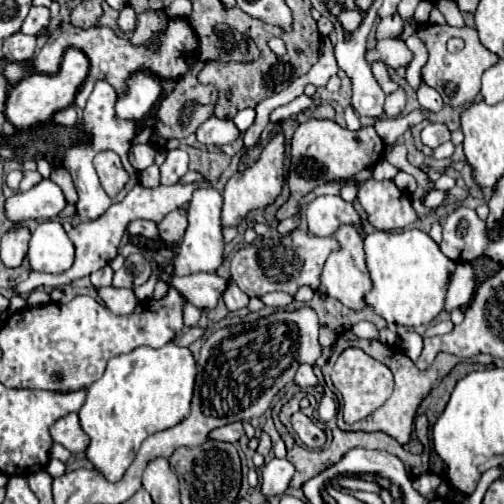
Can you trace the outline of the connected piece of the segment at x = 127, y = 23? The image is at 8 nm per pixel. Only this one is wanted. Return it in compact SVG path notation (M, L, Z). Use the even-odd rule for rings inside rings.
M124 4L124 8L120 10L118 26L120 26L124 32L128 32L128 30L132 30L132 22L134 22L134 20L136 20L136 18L134 18L134 6Z

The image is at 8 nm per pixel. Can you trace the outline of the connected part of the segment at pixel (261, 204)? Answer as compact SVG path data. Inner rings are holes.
M276 134L270 144L262 150L258 162L250 168L246 168L244 172L234 174L224 188L224 206L222 206L222 228L230 228L230 226L238 226L246 214L250 210L256 208L266 208L268 204L272 204L276 200L276 196L282 190L282 162L284 162L284 136Z

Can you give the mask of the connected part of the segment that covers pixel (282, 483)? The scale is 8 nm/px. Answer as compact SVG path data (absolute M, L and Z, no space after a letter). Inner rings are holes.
M272 458L268 464L262 468L262 482L260 490L266 496L282 496L294 476L294 466L286 458Z

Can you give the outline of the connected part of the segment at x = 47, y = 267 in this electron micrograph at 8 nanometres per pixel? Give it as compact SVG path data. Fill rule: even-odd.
M44 220L36 226L30 240L28 260L32 270L60 274L72 266L74 246L66 236L60 220Z

